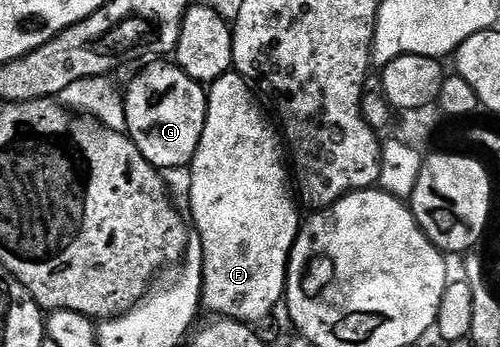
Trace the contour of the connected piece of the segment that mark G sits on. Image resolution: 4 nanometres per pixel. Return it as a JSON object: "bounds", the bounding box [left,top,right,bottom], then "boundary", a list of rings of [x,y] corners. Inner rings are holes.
{"bounds":[123,59,207,171],"boundary":[[[155,59],[152,65],[147,65],[131,81],[127,93],[123,97],[124,111],[127,116],[126,134],[130,137],[145,155],[150,165],[154,165],[160,171],[166,169],[179,169],[190,166],[191,160],[195,158],[197,147],[201,143],[201,131],[205,131],[205,115],[207,114],[207,89],[193,78],[178,64],[166,65],[166,60]]]}

